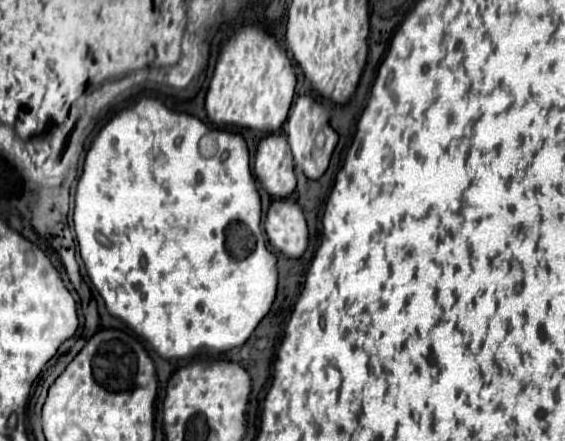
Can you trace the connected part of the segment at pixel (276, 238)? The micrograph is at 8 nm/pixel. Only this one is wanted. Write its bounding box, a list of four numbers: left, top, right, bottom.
[264,200,308,258]

